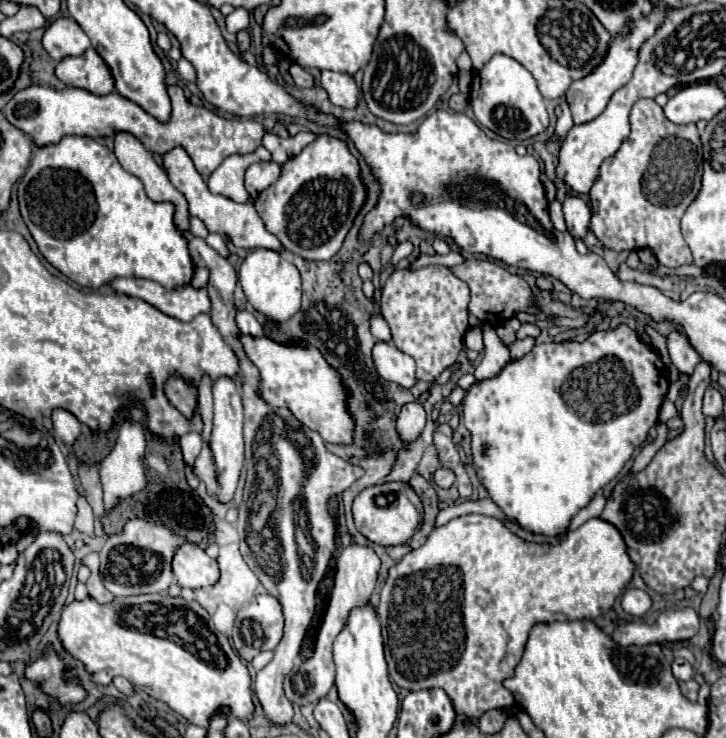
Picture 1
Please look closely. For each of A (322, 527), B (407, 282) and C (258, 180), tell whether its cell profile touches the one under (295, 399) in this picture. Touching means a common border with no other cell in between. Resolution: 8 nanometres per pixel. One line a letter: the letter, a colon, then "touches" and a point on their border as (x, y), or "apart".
A: touches (273, 404)
B: apart
C: apart

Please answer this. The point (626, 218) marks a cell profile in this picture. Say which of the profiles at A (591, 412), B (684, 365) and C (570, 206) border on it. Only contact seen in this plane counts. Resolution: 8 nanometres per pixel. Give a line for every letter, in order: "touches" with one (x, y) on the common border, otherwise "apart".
A: apart
B: apart
C: touches (589, 220)

